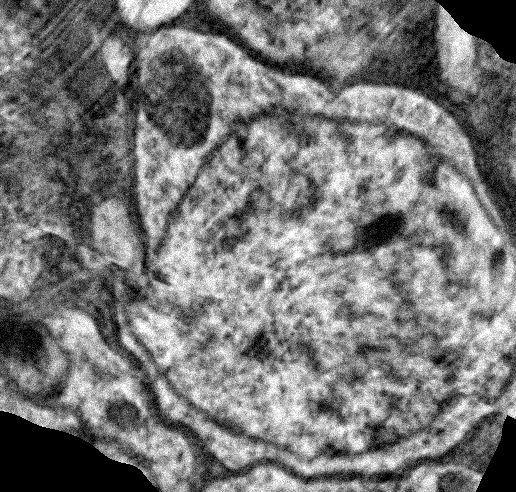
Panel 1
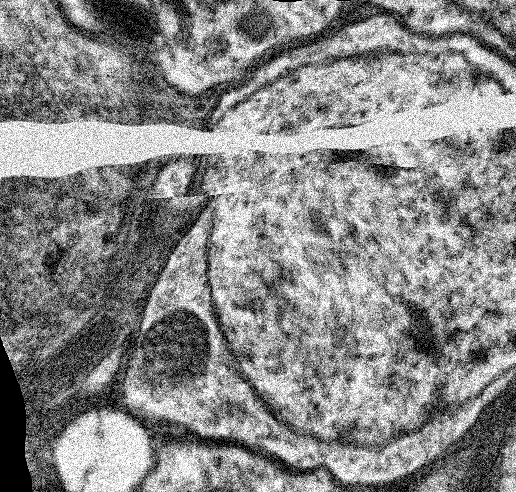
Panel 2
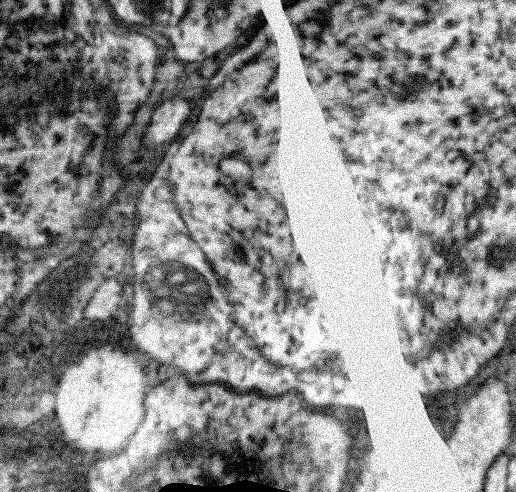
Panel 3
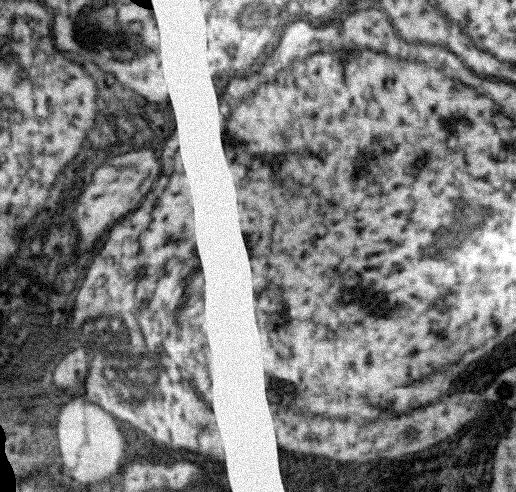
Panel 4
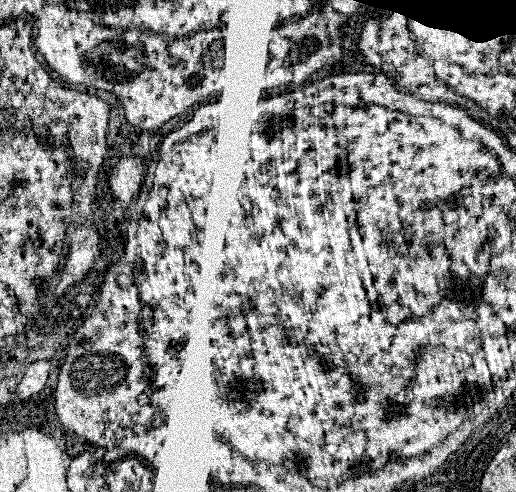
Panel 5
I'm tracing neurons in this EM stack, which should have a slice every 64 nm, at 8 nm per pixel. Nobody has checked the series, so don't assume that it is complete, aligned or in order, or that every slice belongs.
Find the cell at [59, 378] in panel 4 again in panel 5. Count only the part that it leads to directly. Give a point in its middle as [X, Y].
[36, 379]

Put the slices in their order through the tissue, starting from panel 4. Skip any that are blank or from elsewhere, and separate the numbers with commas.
4, 1, 2, 3, 5

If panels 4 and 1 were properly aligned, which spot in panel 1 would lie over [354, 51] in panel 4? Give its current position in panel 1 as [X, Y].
[227, 424]

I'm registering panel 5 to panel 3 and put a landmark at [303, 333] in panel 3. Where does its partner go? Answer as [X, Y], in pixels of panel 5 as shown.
[262, 420]

